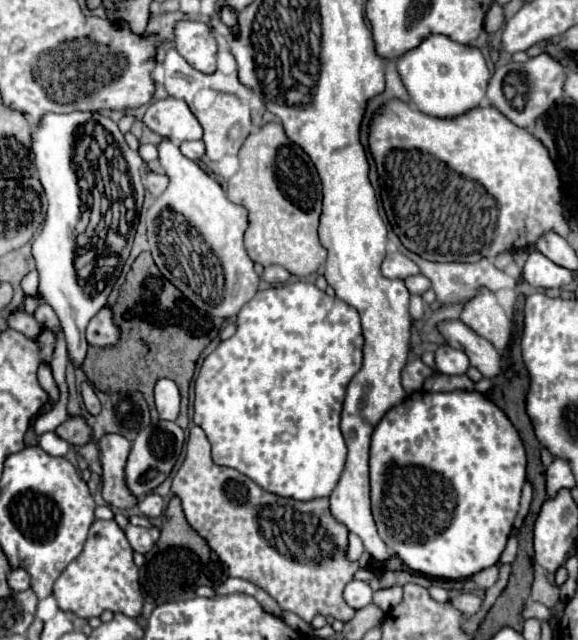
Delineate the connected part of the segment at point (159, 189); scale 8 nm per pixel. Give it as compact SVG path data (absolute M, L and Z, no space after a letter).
M147 173L147 177L145 177L145 185L147 185L147 189L151 191L153 197L159 197L159 195L167 189L167 185L169 185L169 177L159 175L159 173Z

